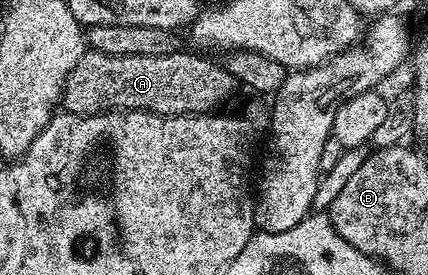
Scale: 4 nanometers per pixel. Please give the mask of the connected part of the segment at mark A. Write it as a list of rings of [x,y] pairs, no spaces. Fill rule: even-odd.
[[[181,50],[176,53],[158,54],[156,57],[146,56],[115,56],[114,54],[104,54],[99,51],[85,51],[83,58],[76,63],[74,70],[70,70],[70,74],[64,83],[64,95],[62,97],[62,108],[65,112],[72,112],[75,116],[93,116],[99,112],[111,112],[113,110],[127,110],[130,112],[153,112],[159,116],[197,116],[203,112],[216,112],[219,104],[224,104],[238,89],[238,81],[231,73],[227,71],[223,63],[215,64],[212,60],[207,60],[207,55],[201,54],[199,51]]]

